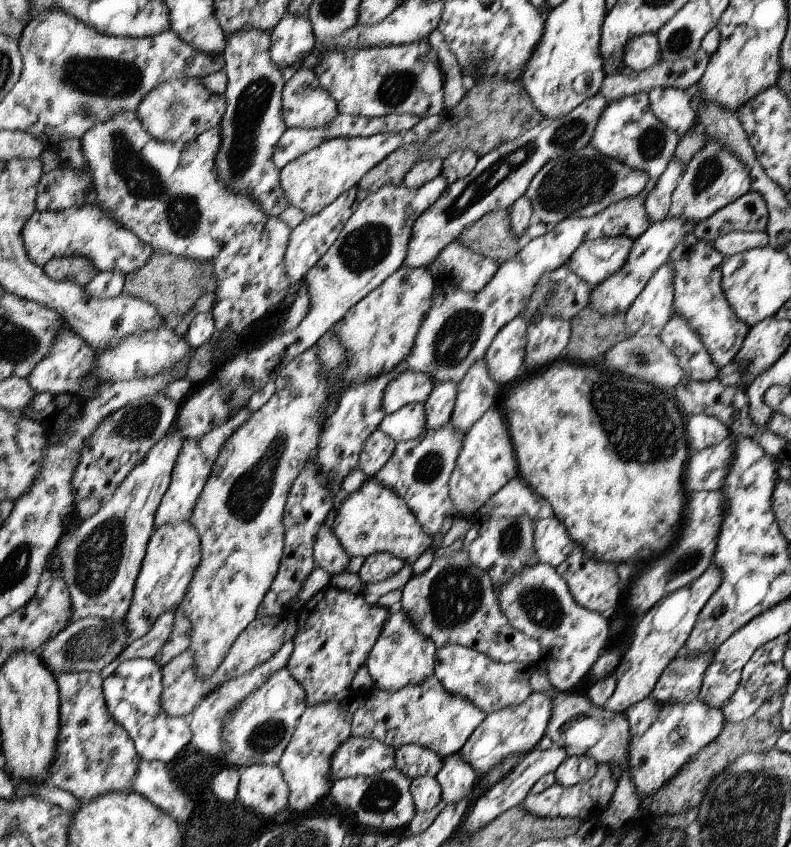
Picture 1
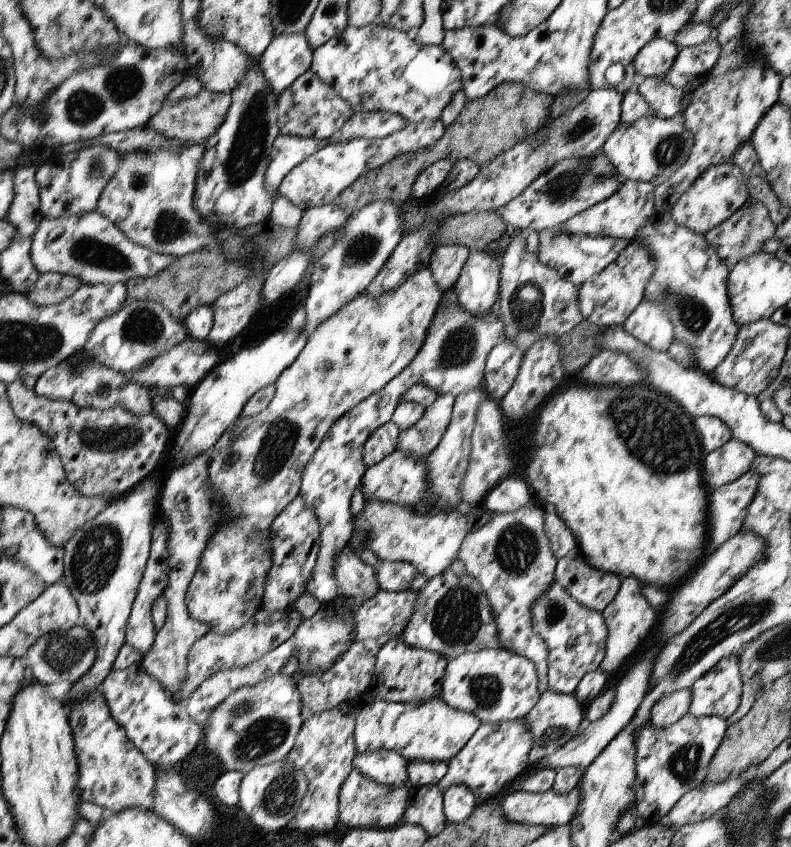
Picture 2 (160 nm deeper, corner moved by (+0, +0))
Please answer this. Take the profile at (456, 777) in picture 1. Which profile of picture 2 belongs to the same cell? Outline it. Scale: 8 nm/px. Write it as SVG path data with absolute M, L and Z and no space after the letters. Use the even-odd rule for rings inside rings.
M462 784L450 786L443 793L443 812L449 823L464 824L474 813L478 803L476 794Z

